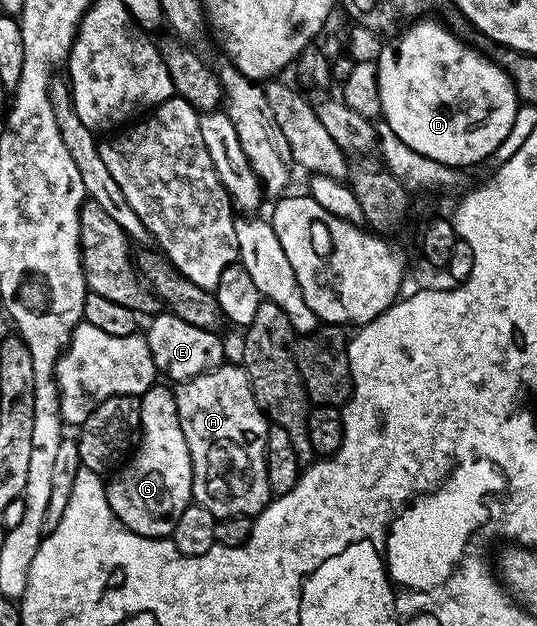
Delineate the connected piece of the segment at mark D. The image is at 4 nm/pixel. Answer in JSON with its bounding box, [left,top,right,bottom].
[377,17,520,169]

